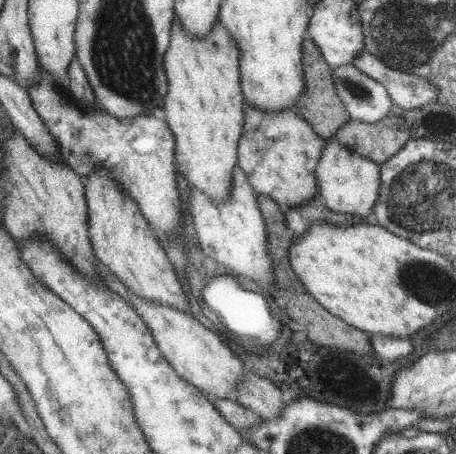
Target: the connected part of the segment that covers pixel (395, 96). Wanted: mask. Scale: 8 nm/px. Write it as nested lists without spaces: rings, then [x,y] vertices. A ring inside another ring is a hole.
[[[365,48],[353,58],[351,64],[383,85],[391,102],[403,110],[420,108],[429,102],[436,102],[437,87],[433,83],[414,74],[399,72],[397,69],[385,66]]]

